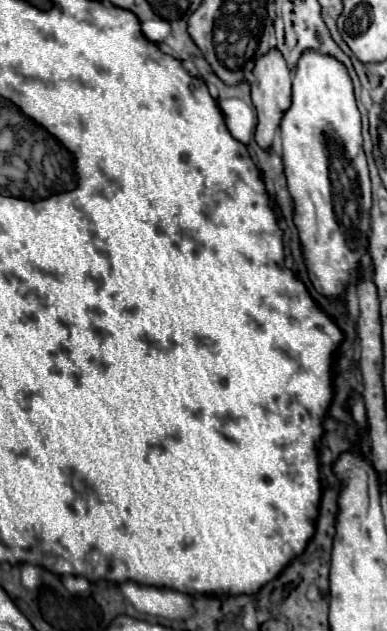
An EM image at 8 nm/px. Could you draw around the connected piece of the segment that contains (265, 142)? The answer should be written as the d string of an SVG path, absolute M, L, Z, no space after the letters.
M271 50L263 58L257 60L253 74L255 74L255 82L251 84L251 98L253 98L253 106L257 108L257 118L259 118L257 128L255 128L255 142L263 150L269 150L273 146L273 140L275 140L277 128L283 120L283 114L291 106L291 76L293 76L293 72L287 68L281 54L277 50Z

